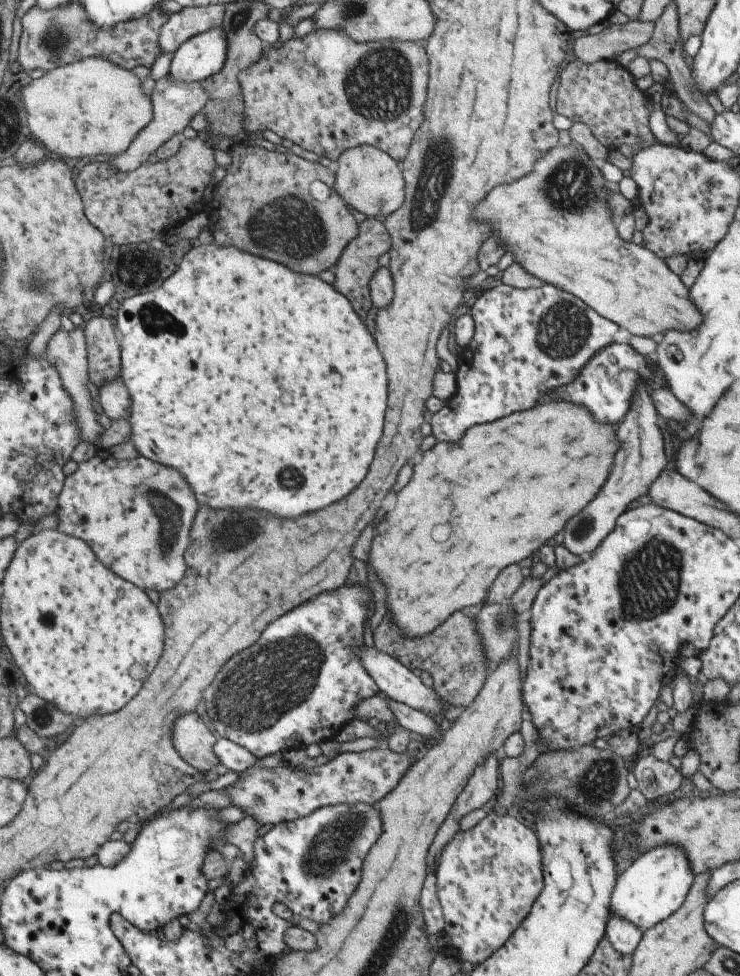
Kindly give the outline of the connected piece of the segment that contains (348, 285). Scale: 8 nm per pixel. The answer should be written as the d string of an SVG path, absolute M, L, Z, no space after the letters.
M367 217L359 224L358 236L355 236L346 245L340 260L338 260L338 264L331 269L334 272L334 276L336 276L334 288L350 300L354 312L360 316L362 321L368 316L368 312L370 312L370 308L373 306L369 282L374 273L381 267L378 263L378 258L382 254L389 252L391 244L392 240L390 240L390 236L388 236L388 232L384 228L382 219Z

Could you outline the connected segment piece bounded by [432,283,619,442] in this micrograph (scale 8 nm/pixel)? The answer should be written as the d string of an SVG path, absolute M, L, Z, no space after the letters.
M502 283L498 286L494 286L494 288L486 289L486 291L475 300L470 310L472 310L471 315L472 320L474 320L475 333L472 342L466 346L466 350L462 350L462 354L458 355L458 370L455 372L457 391L450 400L445 402L444 408L432 416L432 432L434 432L434 436L436 436L438 440L452 440L452 442L454 442L456 438L462 438L462 434L464 434L468 428L472 428L472 426L491 423L505 416L534 408L545 400L547 395L555 388L558 388L558 386L566 386L566 384L570 384L576 376L580 376L580 370L588 364L590 358L594 358L602 348L606 348L606 346L610 346L610 344L616 342L614 335L619 328L617 324L614 324L611 320L604 318L601 314L592 310L592 308L585 302L582 302L580 298L550 283L546 283L540 288L525 289L517 289Z

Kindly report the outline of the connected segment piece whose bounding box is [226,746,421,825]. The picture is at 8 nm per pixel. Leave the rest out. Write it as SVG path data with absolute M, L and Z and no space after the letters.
M388 746L361 752L340 753L322 766L300 769L288 764L264 768L258 762L226 787L230 802L260 824L275 824L310 816L314 810L338 804L368 804L382 800L402 780L402 776L421 755L417 747L397 754Z

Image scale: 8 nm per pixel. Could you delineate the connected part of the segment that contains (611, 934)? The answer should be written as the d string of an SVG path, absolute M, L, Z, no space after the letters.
M609 916L606 925L605 937L610 940L612 948L616 948L616 952L620 952L622 956L632 954L640 940L642 940L643 931L636 928L630 920L618 918L618 916Z

